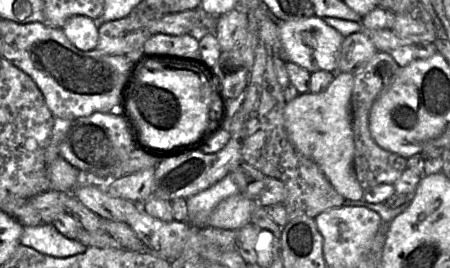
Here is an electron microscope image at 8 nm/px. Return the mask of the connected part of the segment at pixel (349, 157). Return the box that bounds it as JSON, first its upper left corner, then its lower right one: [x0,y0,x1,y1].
[284,72,364,200]

